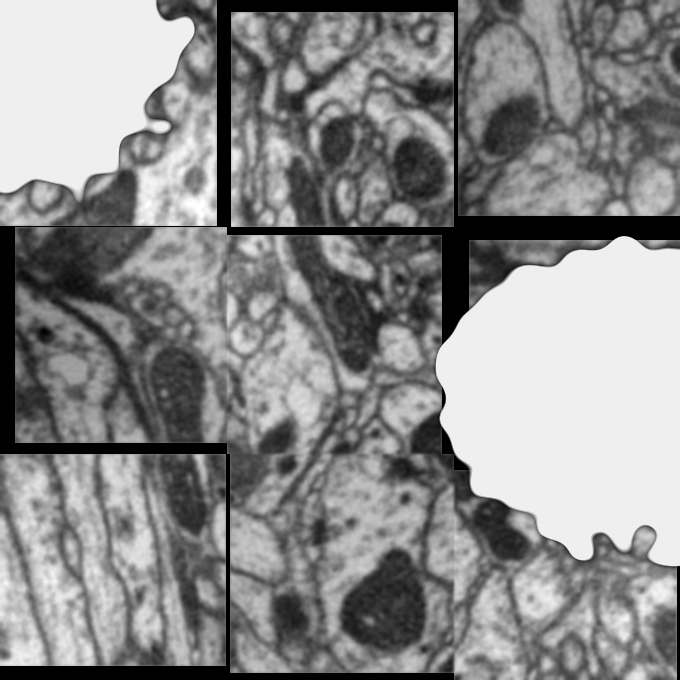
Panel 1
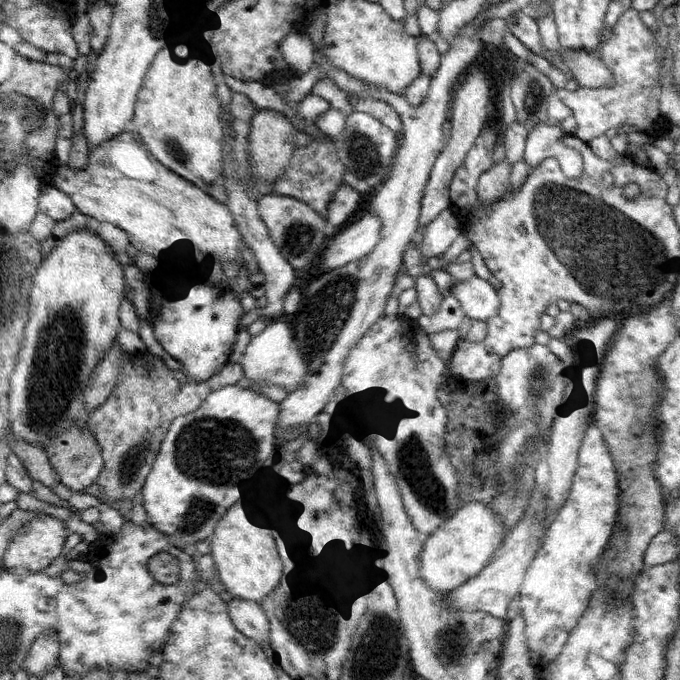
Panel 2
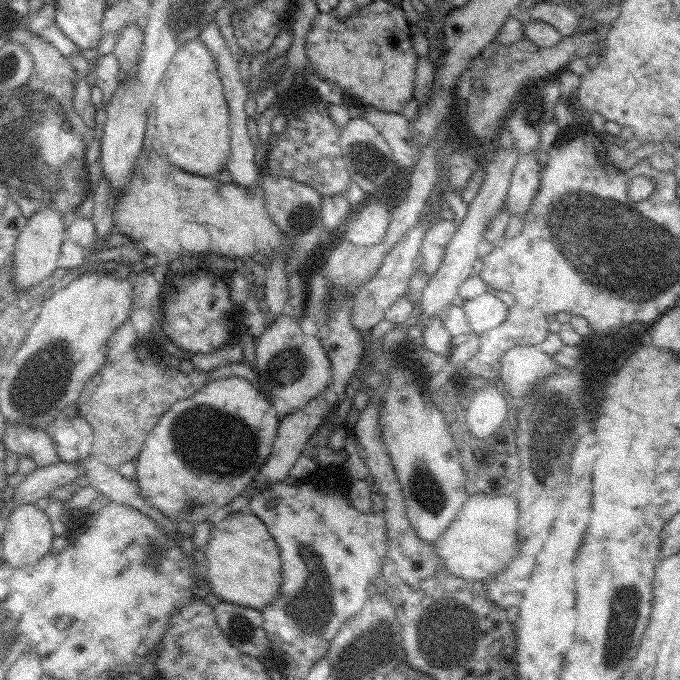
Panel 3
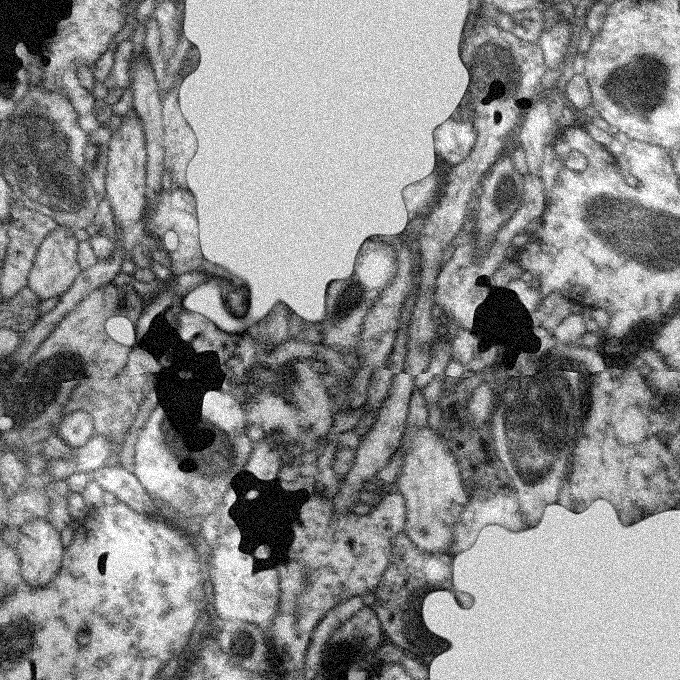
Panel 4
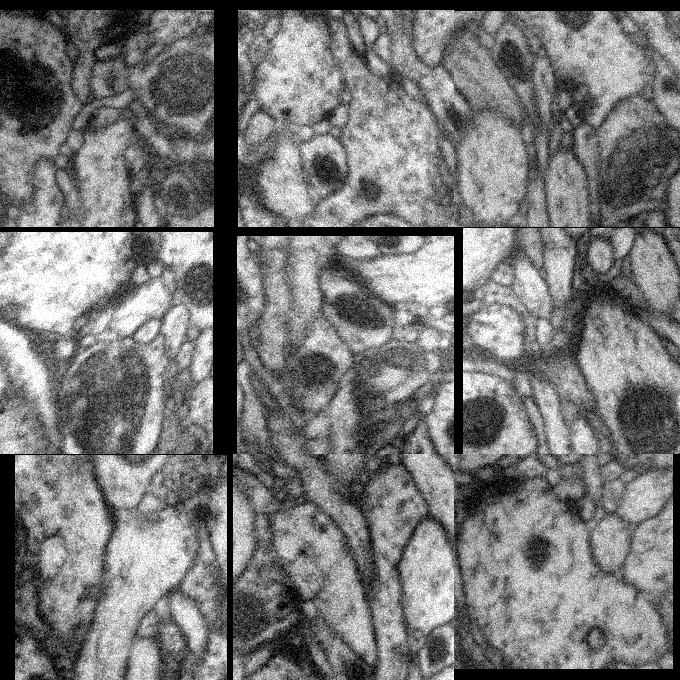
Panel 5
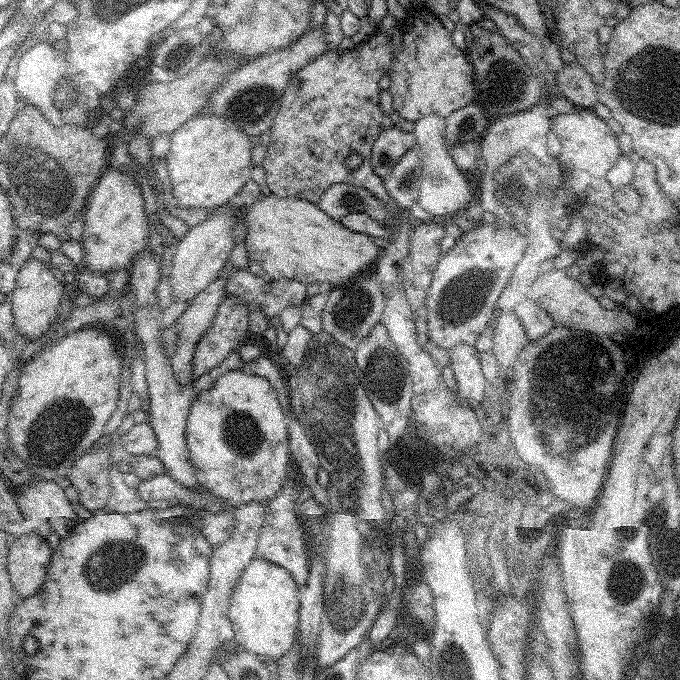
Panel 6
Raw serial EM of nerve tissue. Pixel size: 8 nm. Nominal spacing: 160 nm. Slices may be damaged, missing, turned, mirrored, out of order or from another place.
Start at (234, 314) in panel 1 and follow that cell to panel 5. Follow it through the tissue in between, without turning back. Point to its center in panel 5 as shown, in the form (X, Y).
(147, 301)

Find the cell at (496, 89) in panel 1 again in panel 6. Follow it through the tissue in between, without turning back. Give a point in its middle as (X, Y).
(211, 157)

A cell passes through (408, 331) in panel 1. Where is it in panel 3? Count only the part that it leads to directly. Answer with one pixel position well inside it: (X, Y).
(291, 369)

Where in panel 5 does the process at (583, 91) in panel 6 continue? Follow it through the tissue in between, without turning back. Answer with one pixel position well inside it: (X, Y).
(110, 77)

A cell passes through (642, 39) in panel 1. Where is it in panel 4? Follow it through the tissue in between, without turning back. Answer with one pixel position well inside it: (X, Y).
(89, 8)

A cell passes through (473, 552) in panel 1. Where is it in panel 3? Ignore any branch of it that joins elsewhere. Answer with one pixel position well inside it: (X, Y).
(243, 565)

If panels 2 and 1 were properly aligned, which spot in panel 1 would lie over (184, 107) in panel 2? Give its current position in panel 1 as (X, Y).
(497, 92)

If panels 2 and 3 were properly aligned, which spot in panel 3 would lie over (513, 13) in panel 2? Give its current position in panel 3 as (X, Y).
(515, 7)

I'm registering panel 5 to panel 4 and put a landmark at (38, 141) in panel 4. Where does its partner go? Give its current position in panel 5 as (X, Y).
(646, 137)

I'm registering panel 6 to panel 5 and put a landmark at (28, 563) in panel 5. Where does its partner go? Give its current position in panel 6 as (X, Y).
(636, 568)

